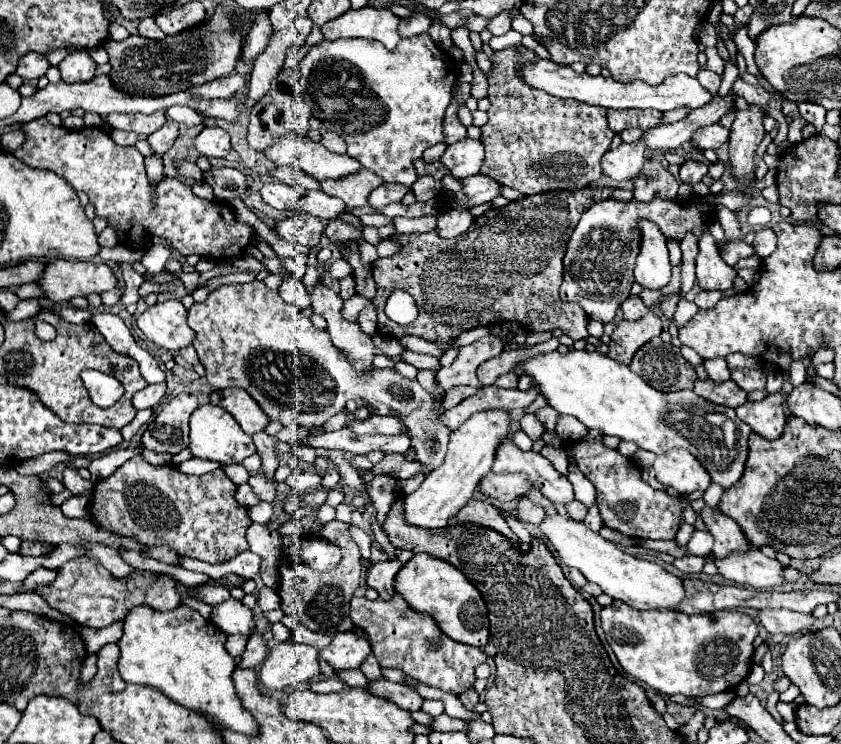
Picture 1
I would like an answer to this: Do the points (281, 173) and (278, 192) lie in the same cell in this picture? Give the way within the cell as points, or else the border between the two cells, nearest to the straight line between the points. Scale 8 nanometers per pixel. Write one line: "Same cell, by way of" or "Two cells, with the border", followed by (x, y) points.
Two cells, with the border (272, 180), (278, 180), (287, 183), (288, 185), (303, 187), (311, 190), (318, 190), (320, 188)

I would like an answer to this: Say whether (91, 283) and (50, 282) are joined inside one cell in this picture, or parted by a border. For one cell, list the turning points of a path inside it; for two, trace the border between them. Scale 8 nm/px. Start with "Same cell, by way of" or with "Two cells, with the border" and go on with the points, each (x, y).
Same cell, by way of (72, 276)

